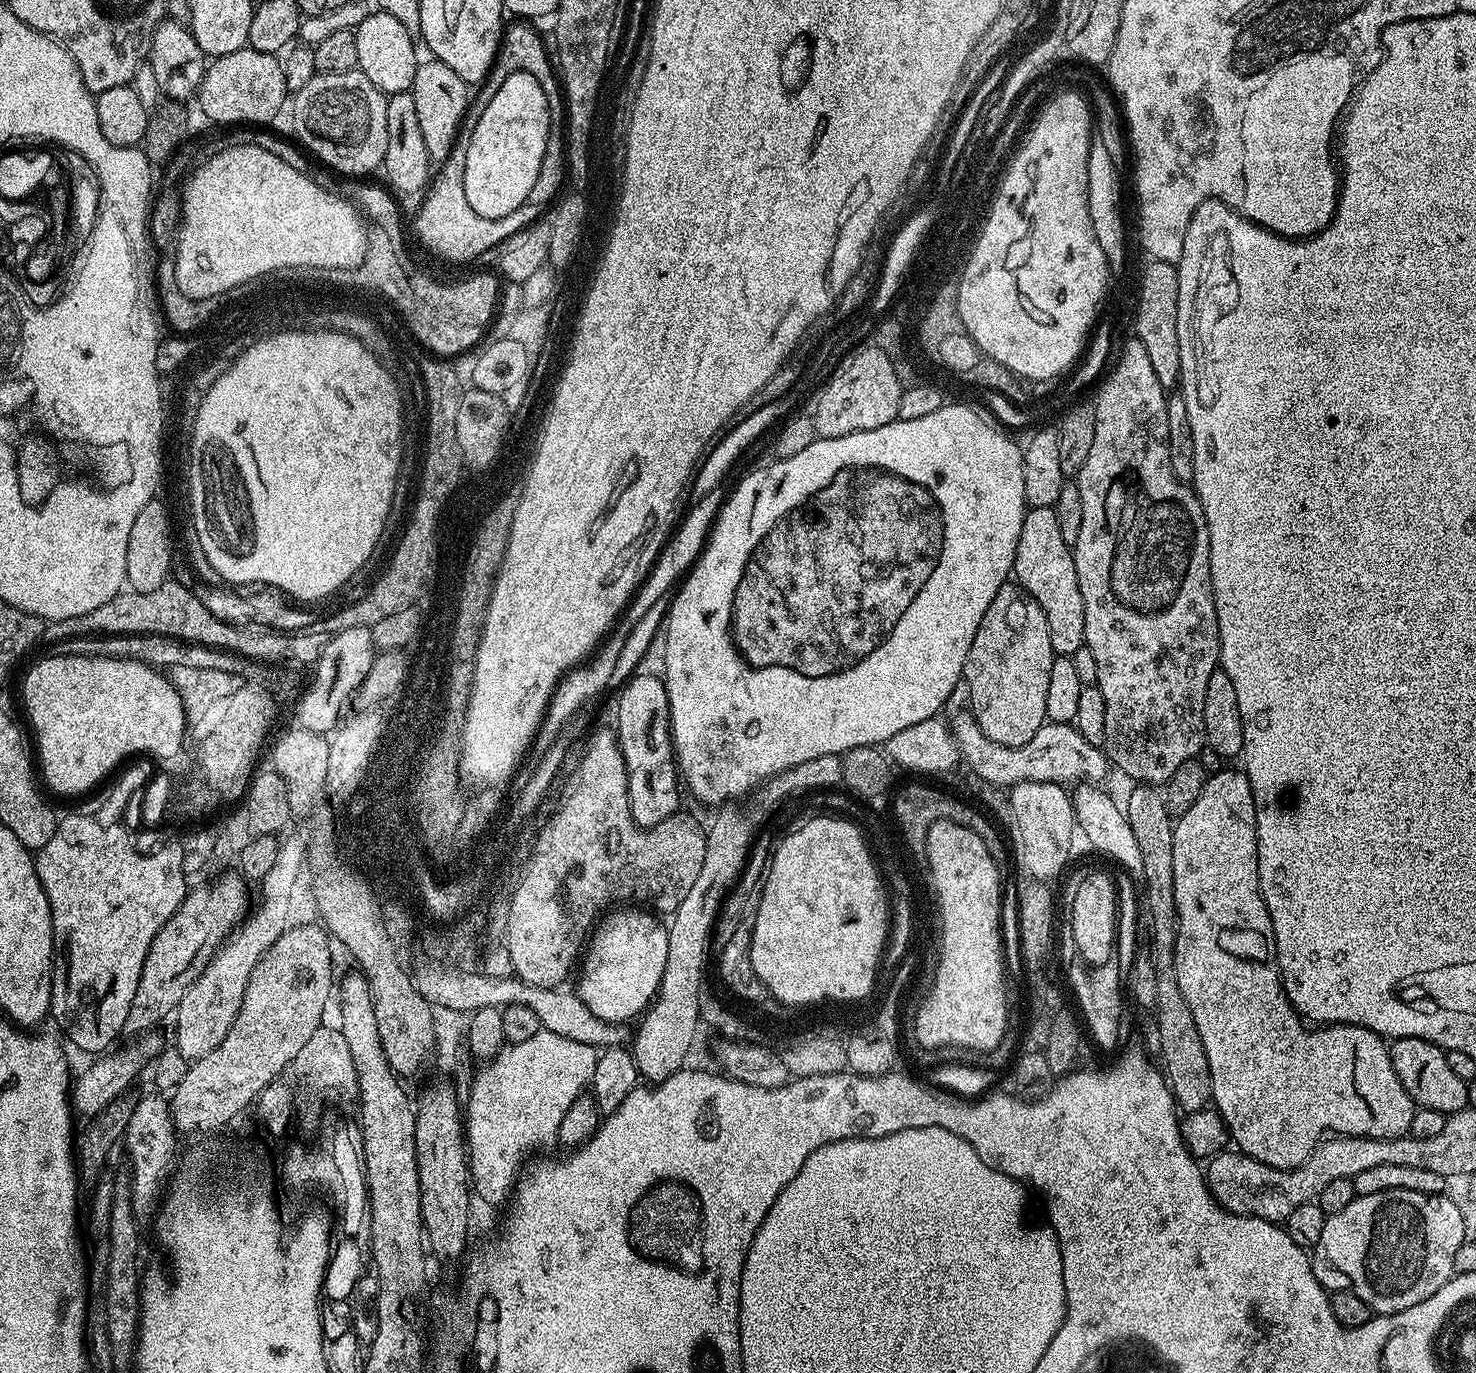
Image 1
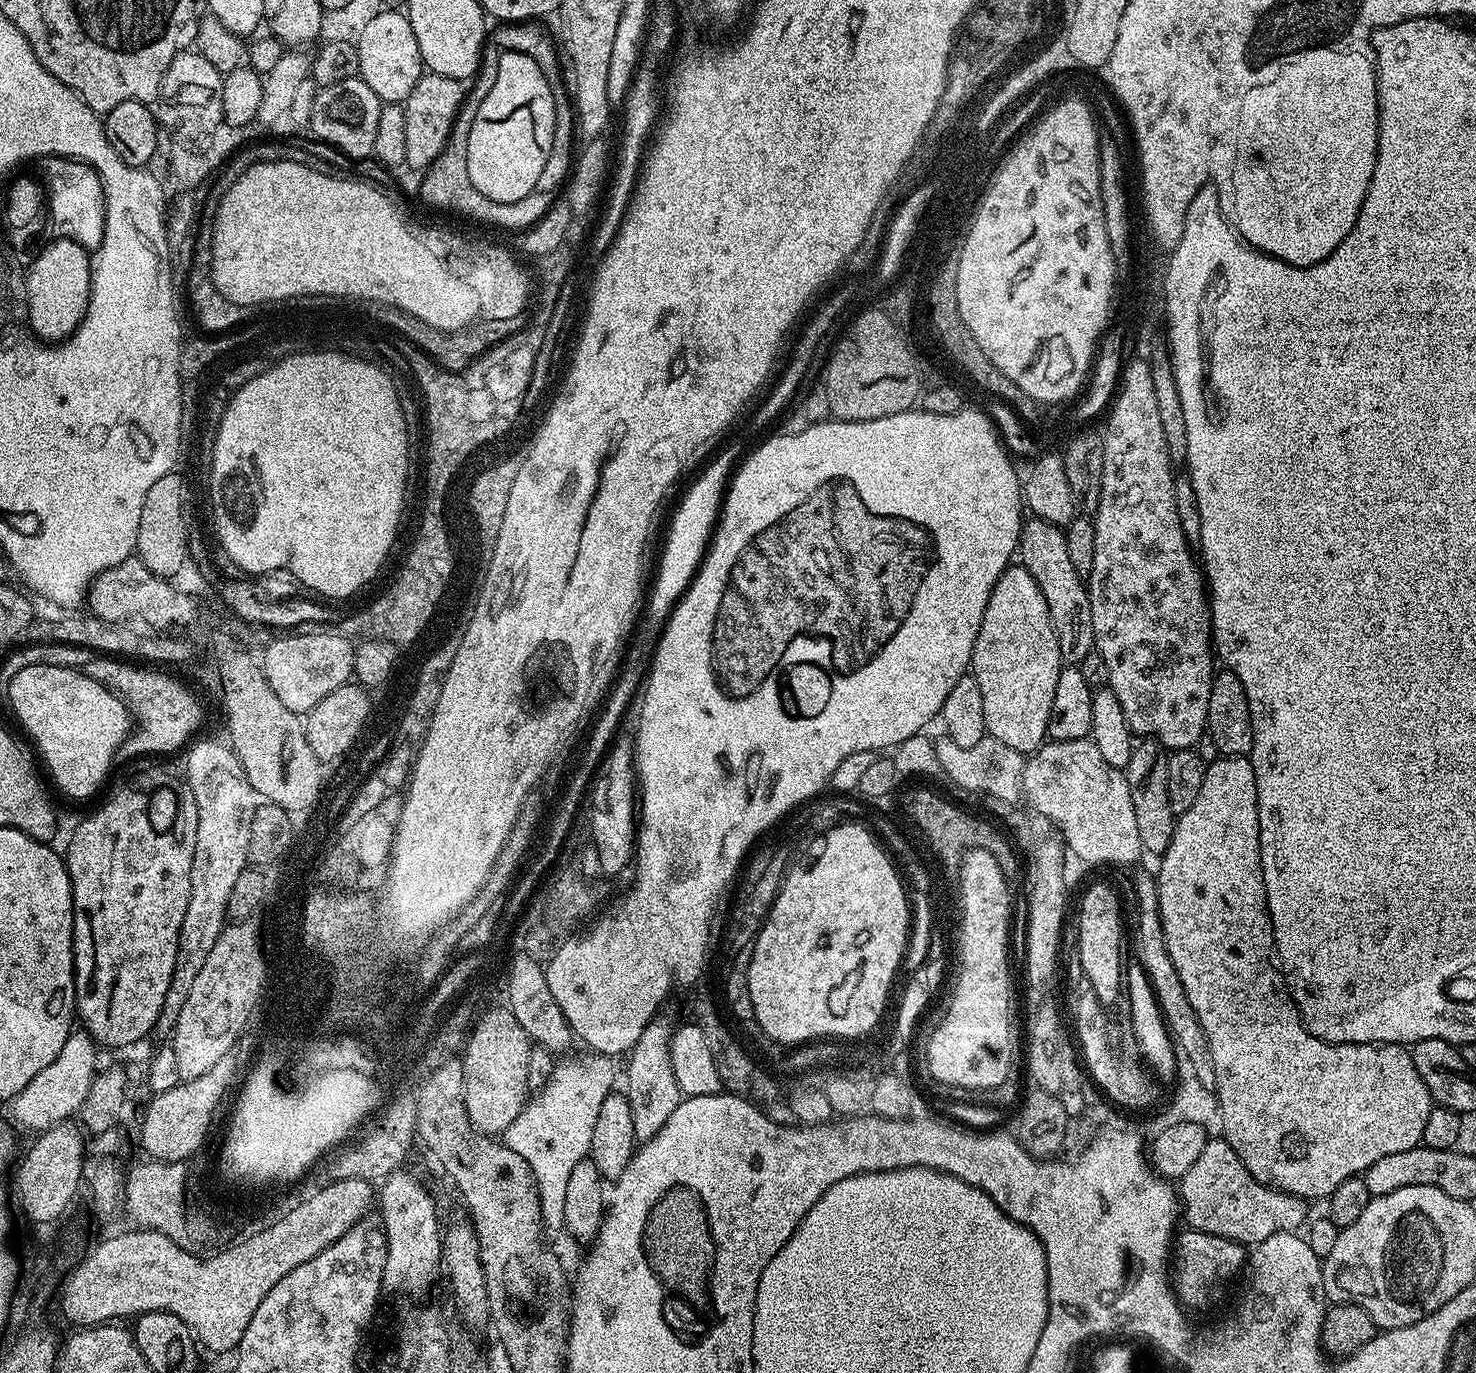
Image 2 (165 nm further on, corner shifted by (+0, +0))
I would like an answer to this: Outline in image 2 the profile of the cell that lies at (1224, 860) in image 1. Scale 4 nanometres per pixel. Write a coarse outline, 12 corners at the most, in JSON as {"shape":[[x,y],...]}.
{"shape":[[1248,756],[1155,873],[1222,1138],[1323,1201],[1417,1147],[1398,1044],[1328,1044],[1268,961]]}

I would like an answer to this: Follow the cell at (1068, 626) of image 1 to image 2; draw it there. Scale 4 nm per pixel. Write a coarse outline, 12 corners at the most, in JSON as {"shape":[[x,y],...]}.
{"shape":[[1023,521],[1018,560],[1038,582],[1060,659],[1095,649],[1094,618],[1065,529]]}

